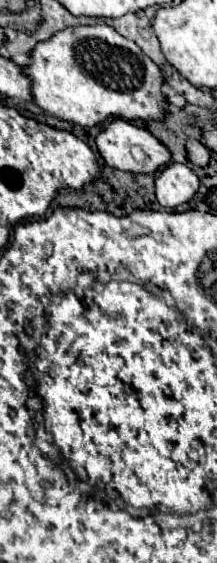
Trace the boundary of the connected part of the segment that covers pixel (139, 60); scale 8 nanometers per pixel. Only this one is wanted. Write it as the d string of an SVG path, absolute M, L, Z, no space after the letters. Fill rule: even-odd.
M72 26L56 32L44 42L38 42L30 52L30 62L22 68L30 80L32 102L44 112L78 124L78 126L96 126L106 118L124 118L124 120L162 120L166 114L166 98L162 94L162 70L130 40L120 36L114 28L100 26Z

